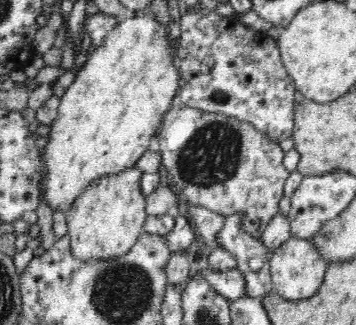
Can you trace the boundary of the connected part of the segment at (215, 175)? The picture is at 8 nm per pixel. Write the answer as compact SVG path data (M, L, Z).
M176 96L173 100L170 110L164 115L162 127L158 131L154 146L160 151L162 156L162 171L164 174L170 173L172 179L167 181L167 184L171 186L177 194L182 194L186 196L188 203L190 205L196 205L197 207L204 207L208 211L220 214L221 216L232 215L236 213L242 214L244 219L242 219L242 226L244 230L250 233L254 237L260 238L263 231L266 229L270 219L274 218L276 214L279 213L279 203L283 198L284 183L289 176L289 171L284 167L283 157L285 152L282 150L278 143L272 142L266 135L262 132L257 131L249 122L242 122L239 119L221 114L221 113L208 113L202 112L195 108L190 108L182 103L181 99Z

